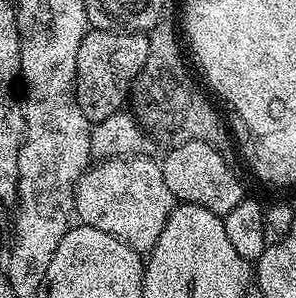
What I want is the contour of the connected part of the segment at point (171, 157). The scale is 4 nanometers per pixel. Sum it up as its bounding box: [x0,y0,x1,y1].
[161,141,245,216]

